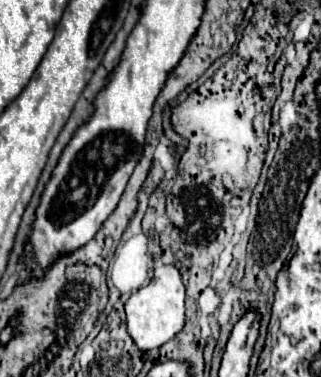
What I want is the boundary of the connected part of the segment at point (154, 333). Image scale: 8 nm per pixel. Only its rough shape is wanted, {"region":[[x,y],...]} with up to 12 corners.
{"region":[[158,264],[124,304],[142,352],[184,328],[178,268]]}

